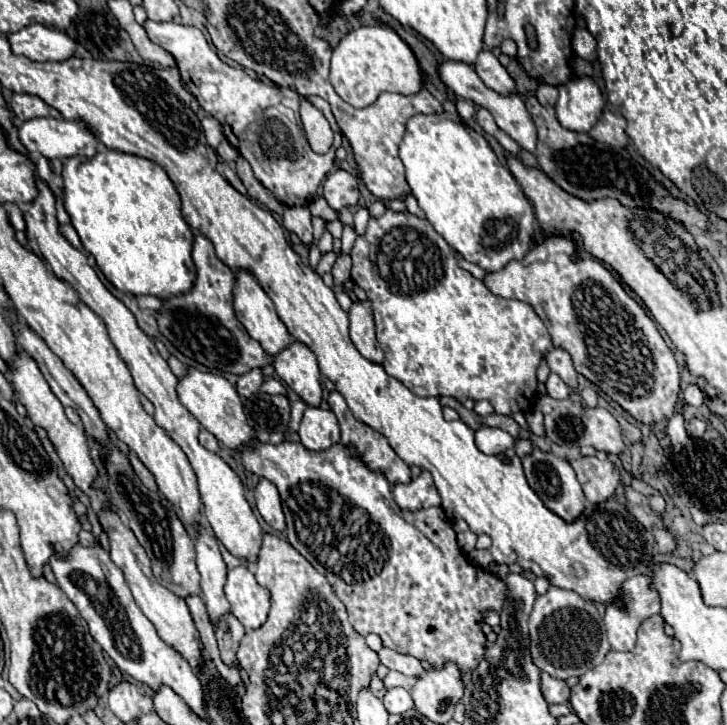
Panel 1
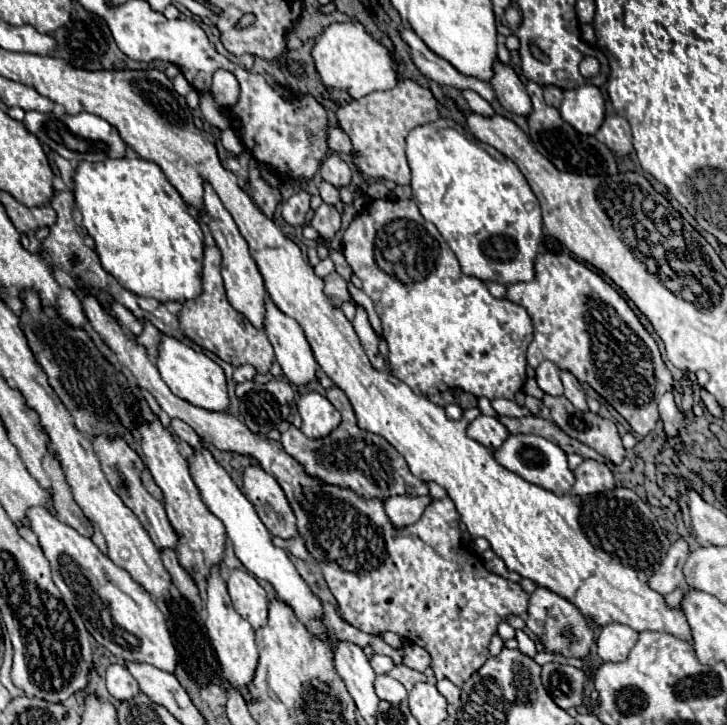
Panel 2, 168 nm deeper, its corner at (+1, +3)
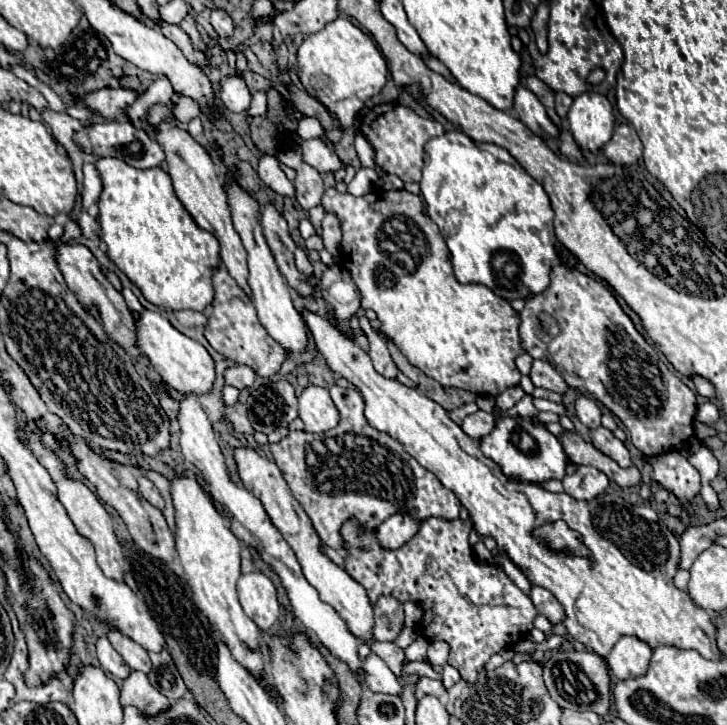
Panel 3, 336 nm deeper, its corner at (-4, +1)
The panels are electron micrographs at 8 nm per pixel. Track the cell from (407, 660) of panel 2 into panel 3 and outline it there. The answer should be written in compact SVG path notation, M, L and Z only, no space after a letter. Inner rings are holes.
M441 640L431 642L429 650L427 650L427 658L429 658L431 666L437 666L437 664L445 666L447 658L449 658L449 646L447 646L447 642L441 642Z

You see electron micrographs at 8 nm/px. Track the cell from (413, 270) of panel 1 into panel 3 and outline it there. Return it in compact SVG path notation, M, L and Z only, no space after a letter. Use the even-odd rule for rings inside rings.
M327 188L321 200L325 212L335 212L341 222L341 248L339 264L347 270L349 278L361 294L361 308L373 310L381 322L381 330L397 344L407 360L437 380L441 386L463 388L481 396L497 396L509 386L519 384L519 370L515 358L523 354L519 342L519 314L507 300L495 296L487 286L461 284L455 280L447 244L431 218L421 210L421 196L407 190L375 188L365 196L351 196Z

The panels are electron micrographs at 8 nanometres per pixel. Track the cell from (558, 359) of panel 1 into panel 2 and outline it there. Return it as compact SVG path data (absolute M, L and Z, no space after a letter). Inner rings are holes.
M560 370L560 378L562 378L562 384L564 384L564 396L566 396L576 408L580 408L580 410L588 410L584 390L582 390L580 382L576 380L576 376L574 376L572 372Z

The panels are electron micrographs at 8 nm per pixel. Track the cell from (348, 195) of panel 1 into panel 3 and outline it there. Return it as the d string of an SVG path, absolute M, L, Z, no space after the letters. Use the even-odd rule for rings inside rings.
M311 138L303 142L303 158L307 164L317 168L321 174L323 172L335 172L341 168L341 160L337 158L335 152L331 152L331 144L327 144L323 138Z

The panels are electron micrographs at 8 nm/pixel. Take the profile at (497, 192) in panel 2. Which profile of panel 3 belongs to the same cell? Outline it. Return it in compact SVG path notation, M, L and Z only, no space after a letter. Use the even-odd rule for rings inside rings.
M461 130L431 138L425 146L421 194L429 206L431 220L439 226L441 236L449 246L455 278L461 284L483 284L509 302L531 298L549 286L551 266L559 261L553 246L555 214L543 186L533 180L507 150L475 142Z

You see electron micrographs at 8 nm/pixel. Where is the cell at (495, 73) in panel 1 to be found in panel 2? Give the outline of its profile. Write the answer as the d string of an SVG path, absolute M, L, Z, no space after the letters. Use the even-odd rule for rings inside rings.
M494 62L494 76L490 80L490 86L494 88L498 102L506 110L510 110L514 114L522 114L522 116L530 114L530 110L532 110L530 96L526 94L524 84L520 82L520 78L516 76L516 72L510 66L506 66L502 62Z

